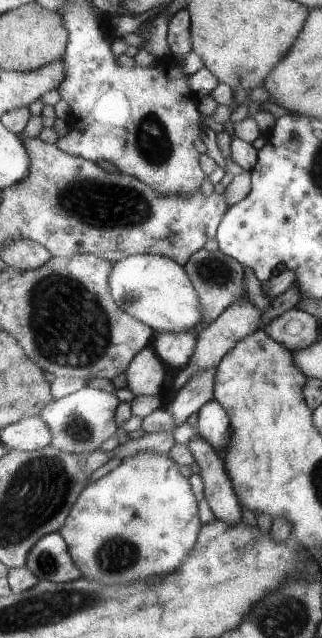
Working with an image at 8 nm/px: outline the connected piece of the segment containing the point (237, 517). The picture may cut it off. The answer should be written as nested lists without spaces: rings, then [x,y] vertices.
[[[199,431],[187,444],[200,465],[200,474],[206,483],[206,502],[217,519],[222,519],[227,525],[234,526],[241,521],[243,509],[239,505],[239,497],[231,480],[225,473],[226,463],[217,454],[216,449],[205,441]]]

